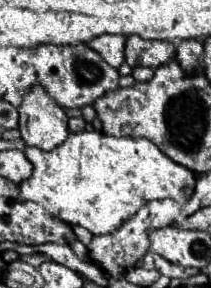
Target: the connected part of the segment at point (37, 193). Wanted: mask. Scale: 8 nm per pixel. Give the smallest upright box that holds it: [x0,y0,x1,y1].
[18,130,194,234]

